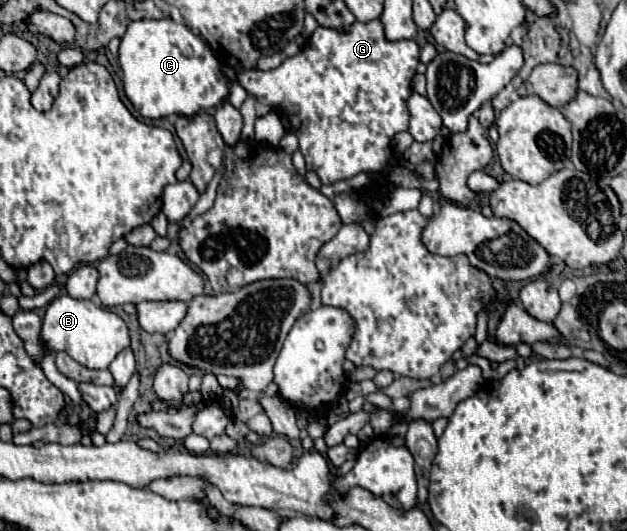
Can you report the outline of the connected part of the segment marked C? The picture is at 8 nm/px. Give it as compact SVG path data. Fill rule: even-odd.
M172 18L132 22L120 42L124 92L140 116L158 120L170 114L194 116L228 96L226 76L208 44Z

